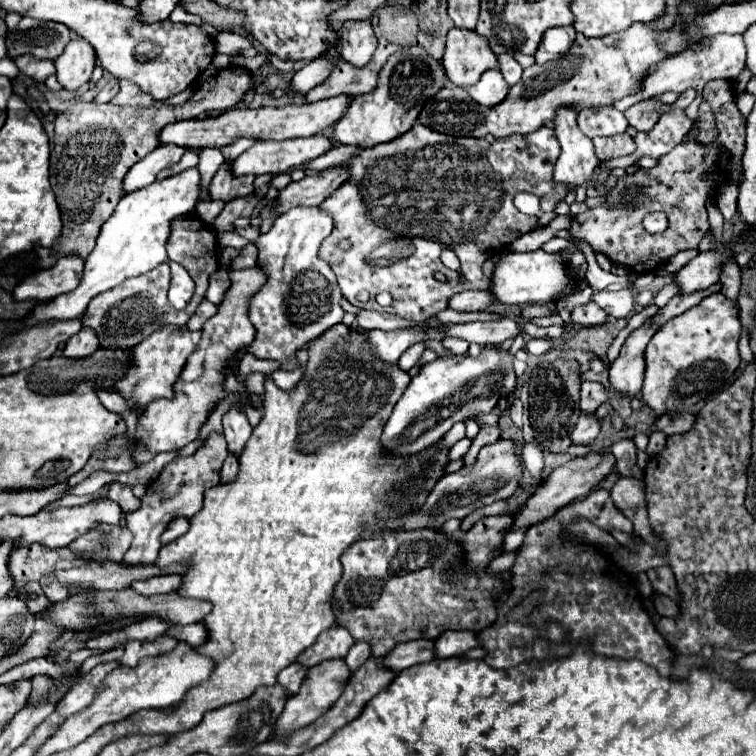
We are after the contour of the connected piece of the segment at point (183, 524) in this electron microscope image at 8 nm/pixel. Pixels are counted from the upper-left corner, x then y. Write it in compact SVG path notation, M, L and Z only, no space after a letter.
M176 517L176 519L168 525L168 529L162 533L160 541L166 545L166 543L178 539L180 535L184 535L186 531L188 531L188 519L186 519L186 517Z

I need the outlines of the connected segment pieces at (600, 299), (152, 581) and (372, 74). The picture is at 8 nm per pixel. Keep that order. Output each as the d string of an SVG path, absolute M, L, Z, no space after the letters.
M646 272L638 275L630 289L620 289L620 291L598 291L592 295L592 301L600 305L604 311L608 311L616 319L630 317L635 311L637 295L642 288L646 288L652 282L653 272Z
M156 575L144 581L136 581L130 585L130 589L138 595L162 595L162 593L172 593L180 583L178 575Z
M374 23L374 29L378 33L378 43L380 45L378 45L370 65L366 65L362 69L356 69L348 63L336 65L336 69L332 71L328 81L324 81L322 85L318 85L316 89L306 93L306 103L328 99L328 97L334 97L334 95L352 95L352 97L356 97L356 95L364 95L364 93L370 93L372 89L376 89L376 79L380 77L380 69L384 67L384 61L388 61L388 57L392 53L396 53L404 47L386 43L384 37L380 35L376 23Z

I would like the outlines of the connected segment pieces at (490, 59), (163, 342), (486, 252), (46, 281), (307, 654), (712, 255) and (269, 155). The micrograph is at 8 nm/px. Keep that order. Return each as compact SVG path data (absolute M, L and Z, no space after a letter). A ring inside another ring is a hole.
M450 29L442 65L454 85L468 89L484 71L496 69L498 59L484 37L468 29Z
M166 325L152 333L152 337L144 339L140 345L136 345L130 351L130 363L124 369L124 375L114 381L114 389L126 399L134 401L134 411L138 415L144 413L144 409L156 401L156 399L172 399L174 397L174 383L178 381L188 357L196 351L200 343L200 331L188 331L186 327Z
M416 123L408 133L396 137L394 141L380 143L380 145L376 145L374 149L364 149L364 151L360 151L356 157L352 157L352 159L346 161L344 165L340 165L342 169L348 169L350 177L348 177L348 181L344 181L344 185L340 185L340 187L332 193L332 197L328 197L328 199L320 205L320 209L324 209L324 211L334 219L334 229L332 229L332 233L324 239L324 243L322 243L322 247L320 247L320 257L332 265L332 269L334 269L334 273L336 273L336 279L338 279L338 285L340 285L340 289L342 289L342 295L344 295L352 305L356 305L356 307L360 307L360 309L388 311L388 313L392 313L392 315L398 315L398 317L404 317L404 319L410 319L410 321L416 321L416 323L424 323L424 321L432 319L438 311L446 309L448 299L450 299L454 293L460 293L460 291L464 291L464 289L488 289L488 287L490 287L490 279L482 273L482 263L484 263L488 257L502 253L508 243L512 243L512 241L518 239L520 235L528 233L528 231L538 223L538 217L526 217L524 213L520 213L520 211L514 207L514 195L518 195L518 193L538 195L542 211L552 211L552 209L556 207L556 203L562 201L570 189L574 189L574 187L570 187L570 185L562 185L562 187L558 185L558 189L556 189L556 183L552 181L552 171L554 171L554 163L556 163L556 159L558 159L558 153L560 153L560 145L558 145L556 133L554 133L554 129L548 129L548 127L542 127L542 129L538 129L536 133L530 133L530 135L514 135L514 137L508 137L508 139L494 139L494 137L468 139L468 137L448 137L448 135L444 135L444 133L432 131L432 129ZM470 155L482 157L482 159L480 159L480 165L488 163L488 165L490 165L490 171L496 173L496 177L494 177L496 187L492 187L492 195L494 195L494 197L490 197L490 207L488 207L488 199L484 199L484 201L482 201L482 209L478 209L478 211L474 209L474 215L470 215L470 211L468 211L468 157L470 157ZM340 241L348 241L348 243L350 243L350 249L346 249L346 251L340 249ZM442 249L450 249L450 251L454 251L454 253L458 255L458 259L460 259L460 271L462 271L462 275L466 277L468 285L462 285L462 283L460 283L456 271L450 271L450 269L446 269L446 267L442 265L442 261L440 261ZM434 271L442 271L442 273L446 275L446 283L438 283L438 281L432 277ZM382 291L388 291L388 293L392 295L392 305L386 307L386 309L382 309L382 307L376 303L376 295L382 293Z
M76 253L60 257L54 267L44 269L18 283L14 289L14 297L16 301L24 301L24 299L48 301L56 295L68 293L74 287L78 287L82 269L84 269L84 261Z
M330 627L322 635L318 635L316 643L310 645L296 657L296 663L304 665L306 669L318 665L320 661L328 659L344 659L348 649L354 645L352 635L342 627Z
M726 245L722 249L724 249L724 253L706 251L706 253L696 255L678 273L674 273L672 281L678 287L678 295L690 295L696 291L704 291L718 281L720 265L722 265L724 257L734 255Z
M322 135L288 141L258 141L232 161L232 173L236 173L236 177L248 173L254 177L288 173L326 151L330 151L330 141Z

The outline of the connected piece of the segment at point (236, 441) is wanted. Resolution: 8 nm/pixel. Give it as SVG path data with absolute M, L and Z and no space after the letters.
M248 395L238 401L236 405L232 405L228 409L228 413L222 417L222 425L224 425L224 437L226 437L226 443L228 443L228 451L234 455L234 457L240 457L240 453L244 451L244 445L248 441L248 437L252 435L252 427L246 419L246 415L240 411L240 405L248 403Z

